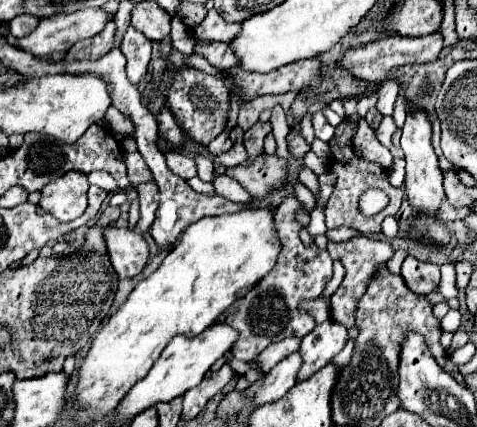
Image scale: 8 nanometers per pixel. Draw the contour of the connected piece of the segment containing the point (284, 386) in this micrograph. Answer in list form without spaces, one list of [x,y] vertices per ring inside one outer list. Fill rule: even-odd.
[[[294,353],[280,361],[262,381],[258,387],[252,405],[260,407],[264,403],[274,403],[286,395],[286,391],[296,383],[296,371],[300,369],[300,353]]]

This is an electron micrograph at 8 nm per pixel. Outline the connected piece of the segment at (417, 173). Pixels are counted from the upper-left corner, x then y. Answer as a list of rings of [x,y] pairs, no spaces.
[[[412,101],[412,109],[414,109],[414,115],[408,115],[406,119],[406,125],[402,129],[402,149],[404,149],[404,155],[406,155],[406,181],[404,181],[404,191],[406,191],[406,199],[408,203],[418,209],[420,215],[426,215],[426,217],[436,217],[438,213],[438,207],[440,207],[440,201],[444,199],[444,187],[442,187],[442,171],[438,167],[438,157],[432,149],[432,143],[430,143],[430,137],[432,137],[432,125],[428,121],[428,117],[416,109],[414,105],[416,101]]]

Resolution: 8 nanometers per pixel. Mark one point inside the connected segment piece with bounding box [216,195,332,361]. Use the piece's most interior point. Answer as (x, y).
(271, 312)

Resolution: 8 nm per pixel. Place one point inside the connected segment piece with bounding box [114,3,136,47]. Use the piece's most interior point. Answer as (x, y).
(122, 19)

